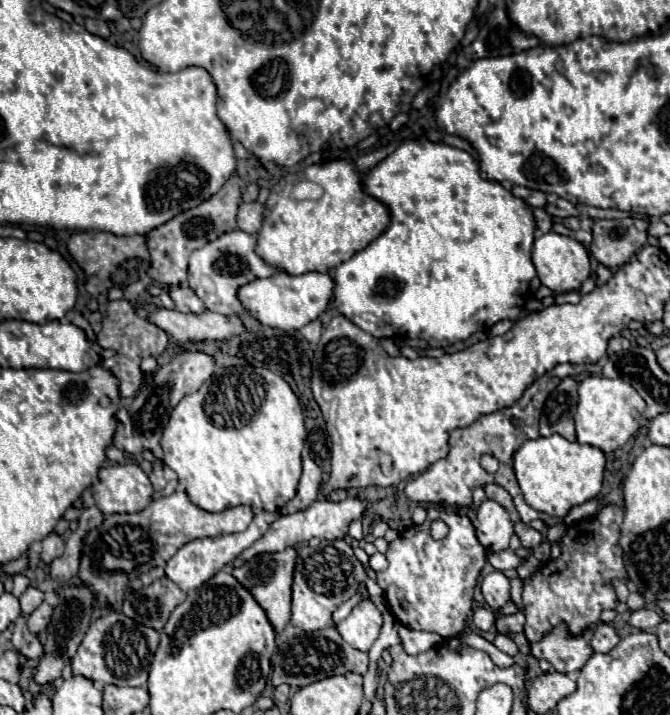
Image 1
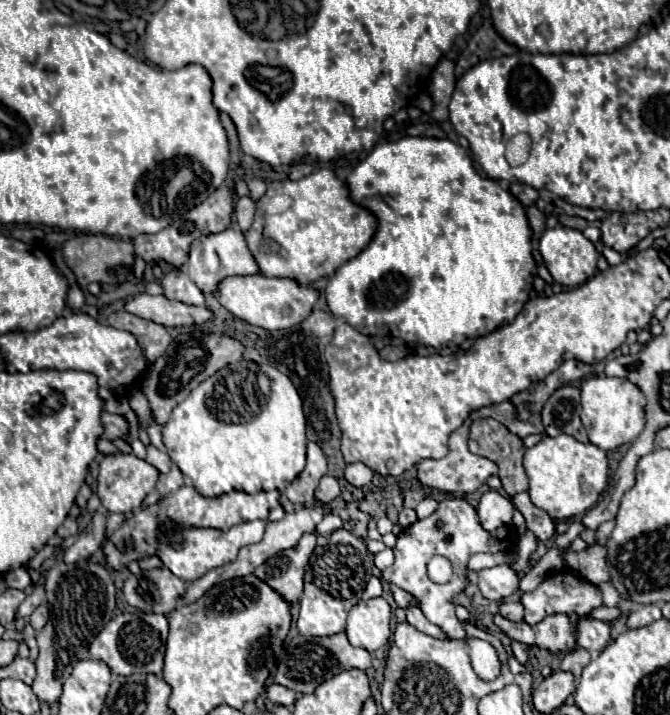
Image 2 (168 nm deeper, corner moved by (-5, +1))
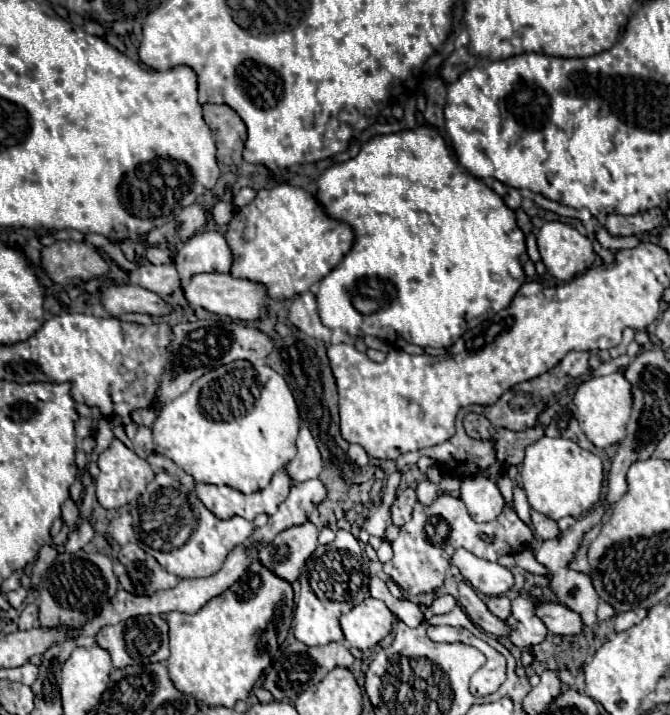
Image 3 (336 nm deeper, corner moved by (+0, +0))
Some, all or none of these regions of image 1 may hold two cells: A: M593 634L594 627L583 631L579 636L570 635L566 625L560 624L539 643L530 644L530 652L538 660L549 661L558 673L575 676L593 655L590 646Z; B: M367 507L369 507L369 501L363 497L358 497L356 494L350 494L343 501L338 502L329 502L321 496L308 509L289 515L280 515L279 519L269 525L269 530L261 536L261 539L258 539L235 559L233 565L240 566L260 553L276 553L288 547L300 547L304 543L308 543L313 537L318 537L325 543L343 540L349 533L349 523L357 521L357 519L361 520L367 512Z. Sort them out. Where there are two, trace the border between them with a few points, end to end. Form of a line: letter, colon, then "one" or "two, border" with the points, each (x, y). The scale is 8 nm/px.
A: one
B: one

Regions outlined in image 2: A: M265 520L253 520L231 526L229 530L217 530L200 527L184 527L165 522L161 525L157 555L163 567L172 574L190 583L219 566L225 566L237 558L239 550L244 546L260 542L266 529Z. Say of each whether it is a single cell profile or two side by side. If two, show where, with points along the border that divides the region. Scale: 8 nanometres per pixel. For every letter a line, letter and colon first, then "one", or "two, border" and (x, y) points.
A: one

